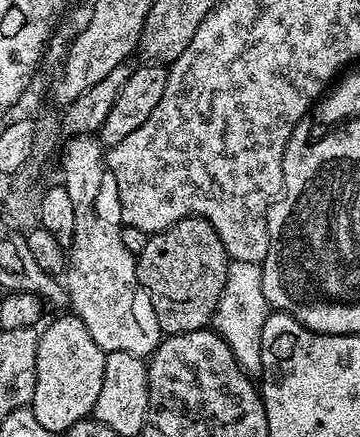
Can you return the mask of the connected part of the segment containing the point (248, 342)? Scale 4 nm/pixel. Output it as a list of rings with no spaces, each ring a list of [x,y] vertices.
[[[231,260],[224,294],[220,294],[220,302],[214,311],[212,328],[224,338],[224,342],[228,342],[236,362],[247,374],[258,374],[262,371],[260,334],[264,334],[267,315],[268,305],[262,289],[261,264]]]

